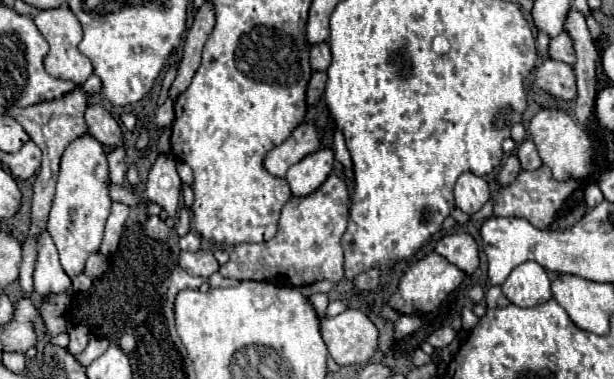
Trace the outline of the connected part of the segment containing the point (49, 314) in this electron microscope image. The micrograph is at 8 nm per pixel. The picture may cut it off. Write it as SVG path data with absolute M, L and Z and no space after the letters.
M41 304L41 318L43 318L45 326L51 330L51 334L61 334L67 330L67 322L65 322L63 314L51 304Z

